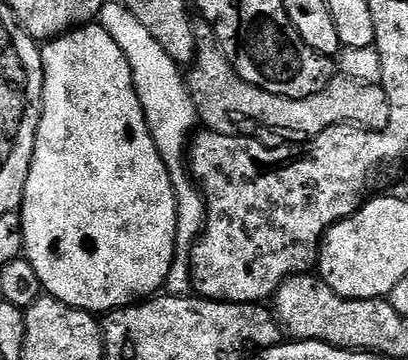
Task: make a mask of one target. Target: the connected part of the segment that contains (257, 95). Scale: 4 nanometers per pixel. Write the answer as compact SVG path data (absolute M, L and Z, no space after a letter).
M198 50L188 68L189 75L187 71L188 91L193 99L196 118L210 131L243 135L266 145L304 145L327 128L338 127L341 123L351 123L367 131L380 131L389 123L389 98L380 85L334 77L313 95L285 99L245 83L234 71L232 62L220 50L217 51Z

